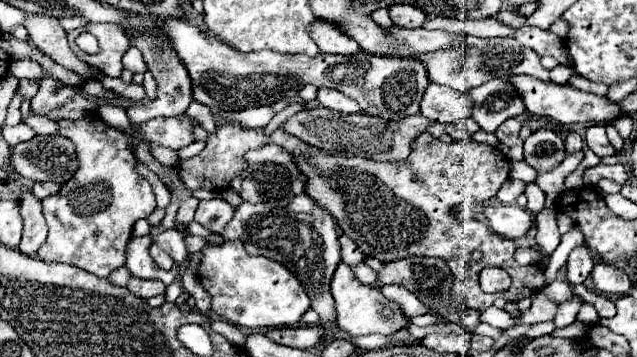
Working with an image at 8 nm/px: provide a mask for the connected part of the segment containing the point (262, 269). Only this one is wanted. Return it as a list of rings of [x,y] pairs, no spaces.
[[[241,243],[205,247],[199,263],[199,283],[211,295],[211,307],[219,317],[245,329],[291,327],[311,307],[311,299],[303,285],[281,263],[267,257],[247,255]]]

